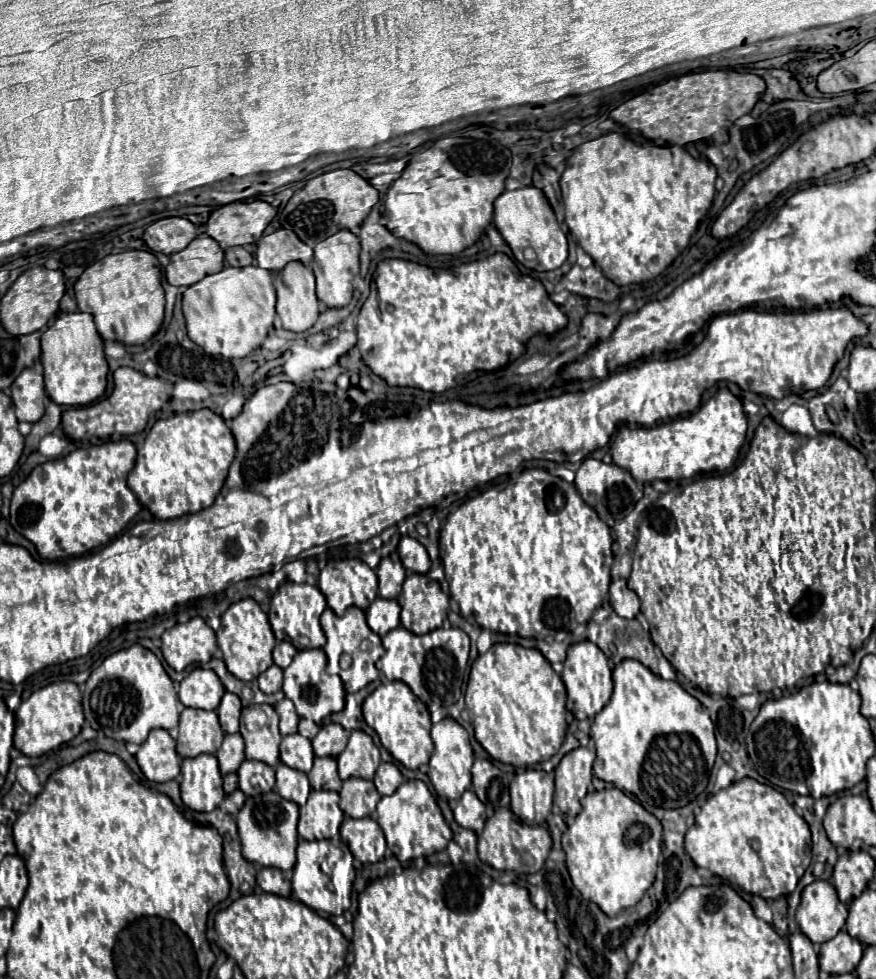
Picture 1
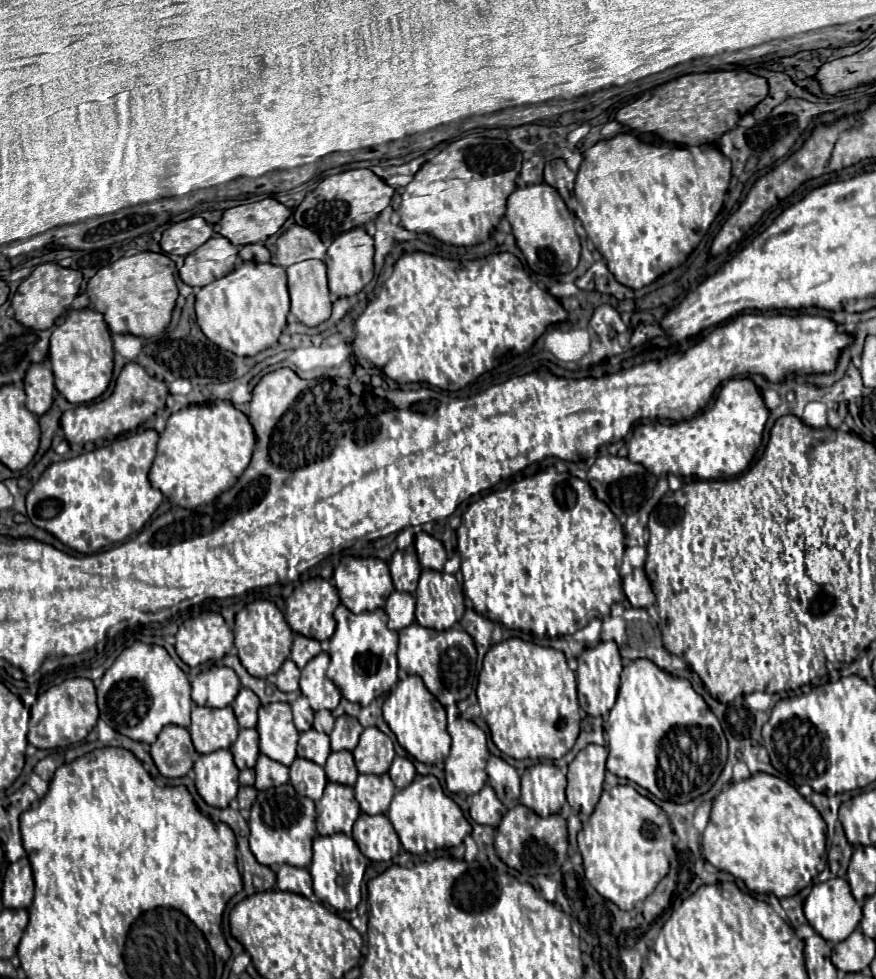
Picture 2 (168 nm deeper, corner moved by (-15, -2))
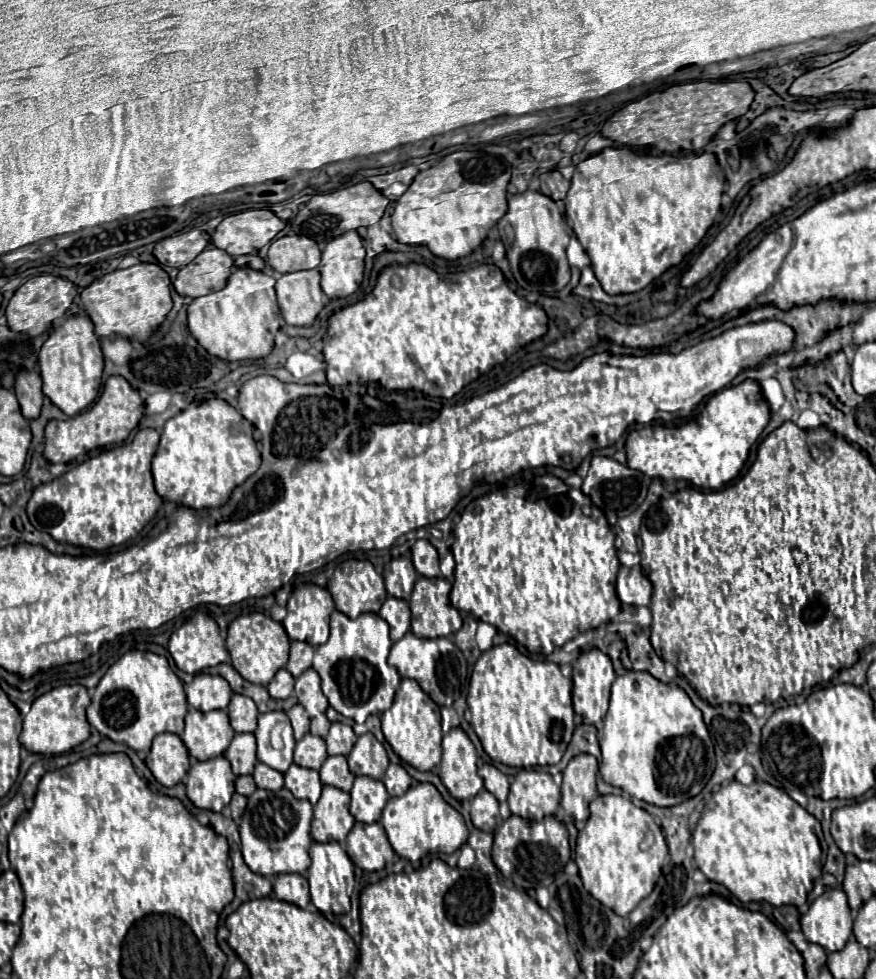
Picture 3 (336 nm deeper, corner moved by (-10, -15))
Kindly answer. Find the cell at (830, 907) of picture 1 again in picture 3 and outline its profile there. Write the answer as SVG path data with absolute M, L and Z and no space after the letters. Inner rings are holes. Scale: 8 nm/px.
M843 889L825 891L809 905L809 911L801 917L801 929L807 941L817 943L827 951L841 951L851 937L851 927L853 927L853 917L847 905L847 895L843 895Z

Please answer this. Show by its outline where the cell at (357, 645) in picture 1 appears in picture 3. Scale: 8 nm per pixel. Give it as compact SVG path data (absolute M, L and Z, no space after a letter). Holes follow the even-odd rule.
M341 611L331 613L331 635L327 643L315 649L313 669L319 673L323 693L335 711L355 723L365 723L369 715L383 713L391 707L401 683L395 667L387 663L391 645L387 621L377 613L359 615L357 619L345 617Z

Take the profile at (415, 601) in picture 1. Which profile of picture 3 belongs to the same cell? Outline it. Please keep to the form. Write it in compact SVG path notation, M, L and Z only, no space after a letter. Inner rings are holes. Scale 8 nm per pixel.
M419 577L409 599L411 631L419 637L447 637L463 625L463 617L449 601L451 583L447 579Z

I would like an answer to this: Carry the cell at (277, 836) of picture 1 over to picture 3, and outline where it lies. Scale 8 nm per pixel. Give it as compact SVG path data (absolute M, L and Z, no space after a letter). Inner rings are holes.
M257 789L247 801L247 809L239 825L243 859L251 867L251 871L265 877L281 873L305 875L311 865L309 857L309 847L313 843L309 835L311 819L313 819L311 803L295 799L291 791L279 789L273 793Z

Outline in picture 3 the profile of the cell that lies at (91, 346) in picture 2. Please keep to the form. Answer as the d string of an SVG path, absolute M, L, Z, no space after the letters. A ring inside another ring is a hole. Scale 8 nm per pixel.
M73 315L63 321L39 351L39 367L43 379L43 393L65 413L77 415L87 409L99 395L101 375L103 375L103 353L99 337L93 331L91 319L87 315Z

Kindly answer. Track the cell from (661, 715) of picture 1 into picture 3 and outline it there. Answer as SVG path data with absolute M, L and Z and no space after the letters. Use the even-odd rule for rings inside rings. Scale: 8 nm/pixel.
M627 671L625 675L615 679L599 743L603 753L599 765L603 781L623 789L625 795L657 807L673 807L699 795L715 771L713 741L703 723L701 711L691 703L689 695L681 687L661 683L645 671Z

